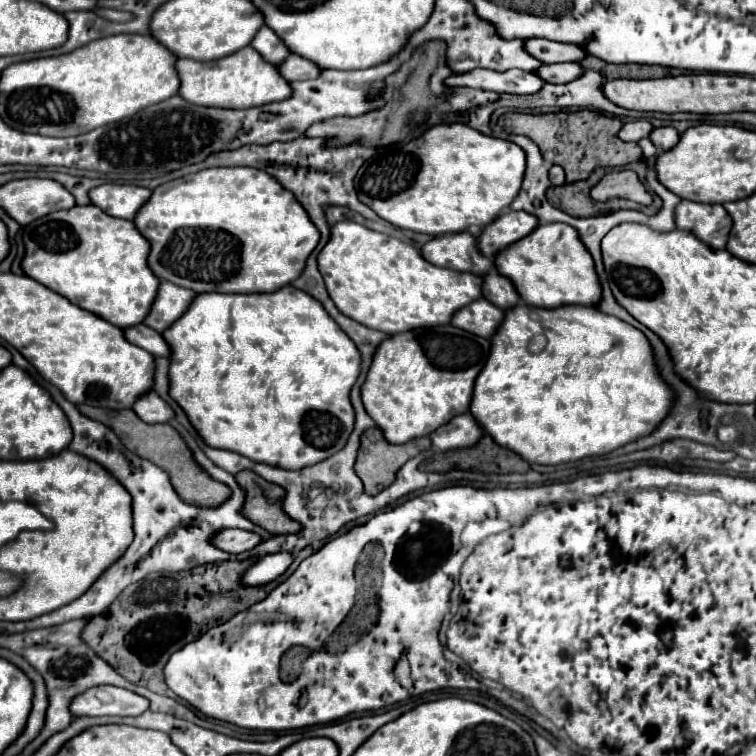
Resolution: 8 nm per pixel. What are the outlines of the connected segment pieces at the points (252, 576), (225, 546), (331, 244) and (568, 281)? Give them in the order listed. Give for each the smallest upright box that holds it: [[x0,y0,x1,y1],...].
[[240,552,294,586],[212,528,262,554],[318,222,482,334],[494,222,600,308]]

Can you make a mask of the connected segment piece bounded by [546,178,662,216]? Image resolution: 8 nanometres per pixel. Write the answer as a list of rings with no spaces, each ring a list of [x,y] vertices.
[[[592,178],[584,182],[572,182],[572,184],[562,184],[562,186],[550,186],[546,196],[548,202],[566,214],[572,216],[596,216],[596,214],[606,214],[614,212],[620,208],[632,208],[632,210],[642,210],[646,214],[656,214],[662,206],[662,200],[654,194],[654,202],[650,206],[640,206],[622,198],[610,198],[606,202],[596,202],[590,198],[590,188],[592,188]]]

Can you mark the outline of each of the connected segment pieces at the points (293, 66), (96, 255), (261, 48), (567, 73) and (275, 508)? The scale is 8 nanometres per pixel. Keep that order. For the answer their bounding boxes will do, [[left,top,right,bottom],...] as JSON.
[[278,54,318,82],[20,204,160,330],[250,26,290,64],[536,62,584,84],[236,470,300,534]]

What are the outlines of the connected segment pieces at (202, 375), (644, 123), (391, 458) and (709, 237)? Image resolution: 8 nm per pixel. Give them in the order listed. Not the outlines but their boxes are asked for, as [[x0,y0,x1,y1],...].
[[162,286,360,468],[618,120,652,142],[354,428,430,496],[676,200,732,248]]

